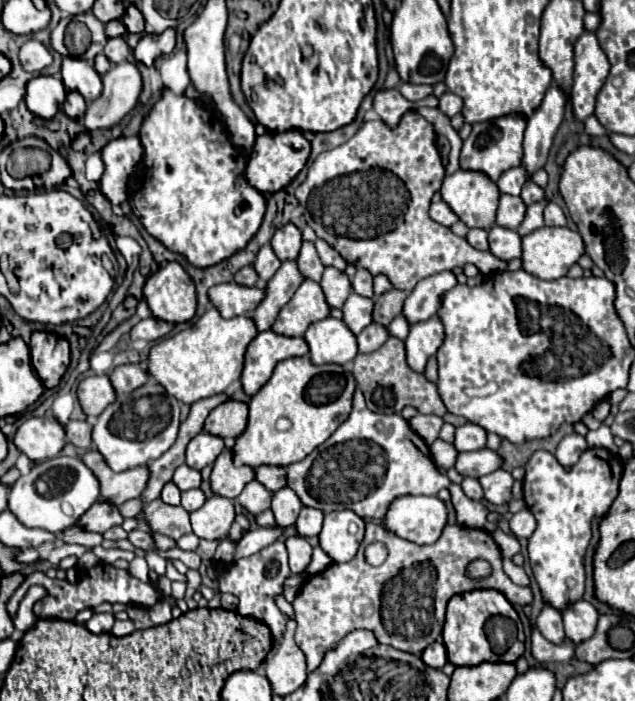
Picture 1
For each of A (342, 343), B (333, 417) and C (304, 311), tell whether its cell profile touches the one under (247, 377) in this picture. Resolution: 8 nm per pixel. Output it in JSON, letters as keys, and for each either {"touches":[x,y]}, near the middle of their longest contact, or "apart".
{"A":{"touches":[306,345]},"B":{"touches":[273,370]},"C":{"touches":[284,335]}}

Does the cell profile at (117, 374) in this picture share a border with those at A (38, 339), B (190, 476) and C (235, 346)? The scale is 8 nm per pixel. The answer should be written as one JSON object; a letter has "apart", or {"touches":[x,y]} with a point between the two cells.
{"A":"apart","B":"apart","C":{"touches":[148,373]}}

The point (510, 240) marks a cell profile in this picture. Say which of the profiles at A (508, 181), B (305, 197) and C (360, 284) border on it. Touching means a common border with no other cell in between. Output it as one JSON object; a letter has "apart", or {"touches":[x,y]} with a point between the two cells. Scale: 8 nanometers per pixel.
{"A":"apart","B":{"touches":[497,257]},"C":"apart"}

